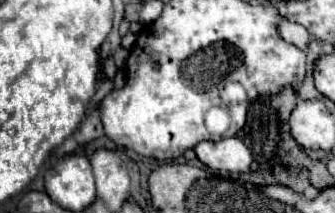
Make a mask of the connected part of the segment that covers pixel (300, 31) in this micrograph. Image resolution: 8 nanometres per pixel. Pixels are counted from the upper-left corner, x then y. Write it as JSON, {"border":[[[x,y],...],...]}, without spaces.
{"border":[[[283,20],[281,22],[279,32],[281,32],[281,36],[285,40],[289,40],[291,44],[297,44],[297,48],[301,48],[301,50],[305,50],[309,46],[309,42],[311,42],[309,30],[305,26],[295,24],[295,22],[289,22],[289,20]]]}

